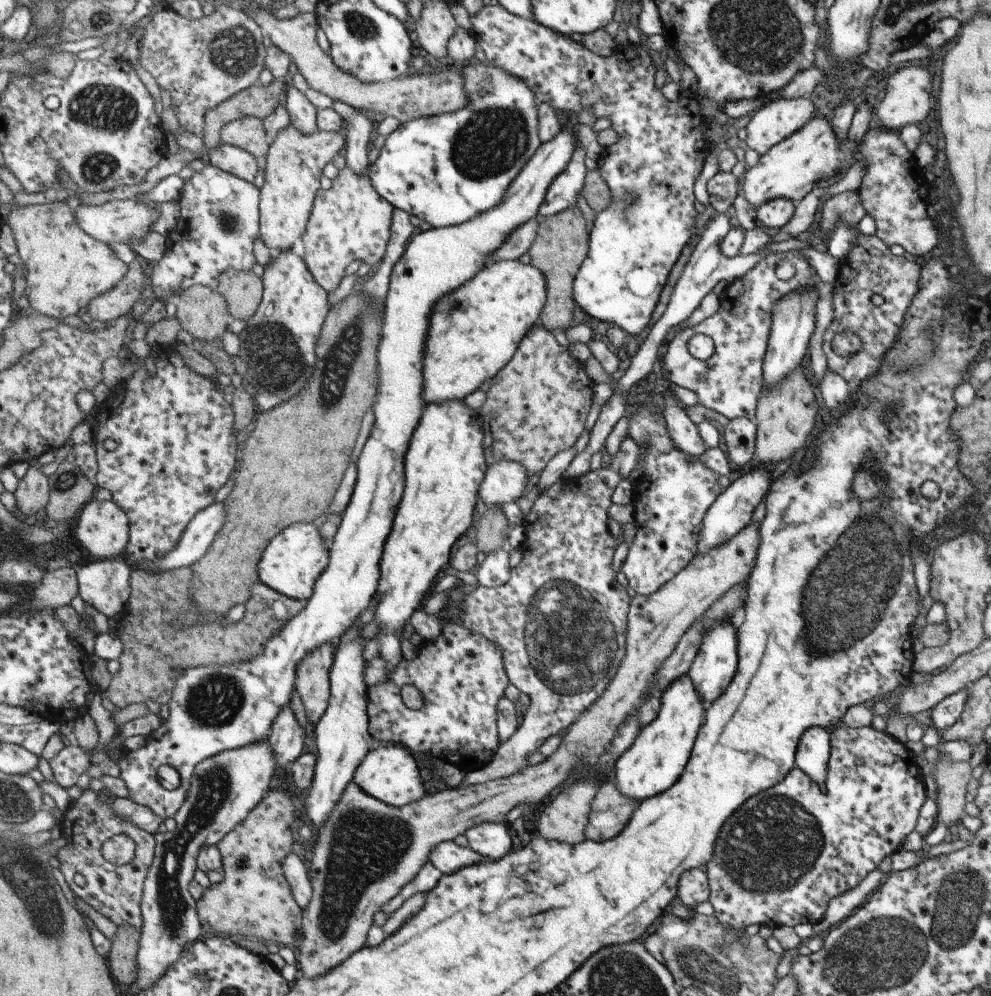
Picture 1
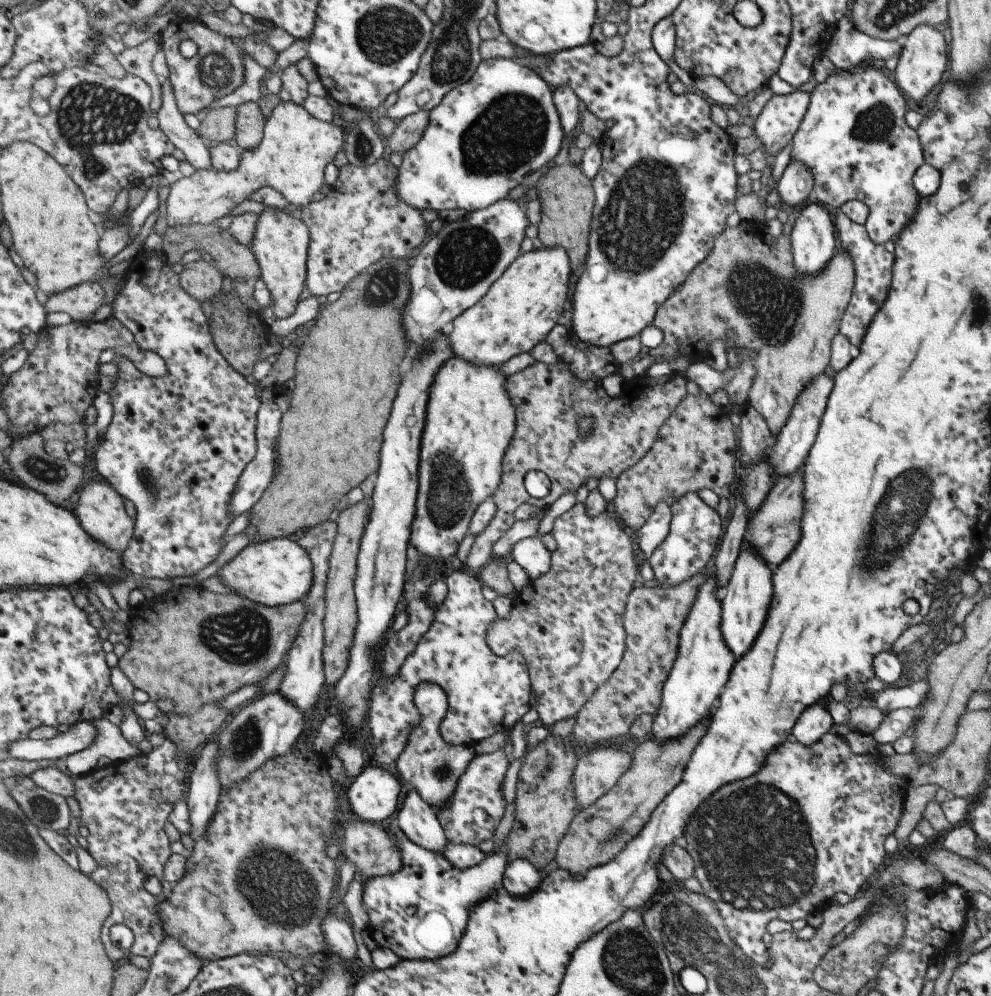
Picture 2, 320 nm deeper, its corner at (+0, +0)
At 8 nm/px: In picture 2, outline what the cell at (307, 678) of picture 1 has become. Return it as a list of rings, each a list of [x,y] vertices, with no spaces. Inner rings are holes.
[[[363,498],[359,504],[349,506],[339,514],[338,536],[330,558],[330,574],[326,590],[326,618],[324,620],[326,648],[324,664],[327,684],[336,685],[346,675],[351,647],[354,646],[355,633],[358,630],[359,613],[358,598],[355,590],[355,579],[358,578],[358,558],[362,548],[362,540],[369,526],[373,503],[370,498]]]

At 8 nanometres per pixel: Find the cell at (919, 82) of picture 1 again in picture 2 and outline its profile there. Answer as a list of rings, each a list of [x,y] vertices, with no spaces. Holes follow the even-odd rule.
[[[917,26],[911,33],[903,38],[897,66],[892,72],[891,78],[897,89],[919,103],[924,100],[926,94],[938,87],[941,74],[945,72],[947,62],[947,48],[940,34],[940,29],[931,26]]]

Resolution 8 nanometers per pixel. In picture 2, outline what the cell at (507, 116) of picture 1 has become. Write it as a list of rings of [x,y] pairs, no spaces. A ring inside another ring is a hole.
[[[497,58],[497,59],[483,59],[479,68],[475,72],[473,78],[461,86],[457,86],[454,90],[451,90],[442,102],[434,109],[430,111],[430,126],[426,130],[426,134],[423,139],[415,148],[411,148],[407,154],[403,157],[403,162],[399,166],[399,176],[395,180],[395,192],[397,192],[397,198],[403,200],[405,204],[413,206],[413,208],[419,208],[419,210],[435,210],[440,212],[441,210],[453,210],[464,209],[468,213],[479,211],[480,209],[490,208],[493,204],[499,202],[499,200],[507,199],[509,192],[523,184],[527,180],[527,176],[531,176],[533,172],[541,170],[543,166],[547,166],[549,162],[553,162],[553,158],[561,152],[561,148],[566,145],[565,132],[563,132],[563,124],[561,124],[561,116],[555,108],[554,102],[554,89],[551,85],[547,84],[545,80],[535,70],[527,68],[527,66],[521,66],[519,62],[510,60],[509,58]]]

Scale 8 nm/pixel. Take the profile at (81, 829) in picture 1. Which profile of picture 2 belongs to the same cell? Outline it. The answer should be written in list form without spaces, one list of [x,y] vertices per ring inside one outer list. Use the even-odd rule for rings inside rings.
[[[167,738],[160,747],[154,748],[148,753],[142,753],[138,757],[134,757],[128,761],[117,761],[111,762],[106,767],[99,768],[97,767],[95,770],[81,776],[77,776],[74,778],[76,784],[76,800],[79,802],[81,808],[81,822],[84,827],[84,833],[87,837],[87,842],[89,847],[87,848],[88,853],[93,857],[95,862],[97,863],[97,868],[89,874],[99,886],[103,886],[105,890],[107,890],[107,894],[109,894],[109,898],[111,899],[112,904],[112,912],[106,920],[106,924],[103,926],[102,936],[103,944],[107,945],[107,954],[110,956],[111,960],[116,960],[117,962],[122,963],[126,960],[127,956],[145,956],[148,959],[153,958],[155,954],[157,954],[157,948],[159,948],[159,944],[163,942],[163,938],[166,936],[165,929],[165,920],[163,920],[163,914],[159,914],[159,904],[163,904],[166,898],[169,898],[173,894],[174,885],[171,882],[167,881],[165,878],[165,871],[167,862],[169,862],[169,856],[171,853],[171,840],[169,840],[169,836],[167,836],[167,832],[165,832],[165,824],[167,824],[167,818],[171,816],[171,812],[175,810],[175,802],[179,802],[179,800],[186,798],[188,786],[183,786],[185,784],[185,778],[187,778],[187,770],[189,770],[189,756],[187,756],[187,750],[181,749],[176,743],[174,743],[171,739]],[[149,876],[155,876],[162,883],[162,896],[153,896],[147,888],[145,888],[145,884],[143,884],[143,878],[147,880]],[[115,924],[124,924],[127,926],[134,934],[134,942],[133,946],[131,946],[127,952],[116,947],[111,940],[111,928],[115,926]]]

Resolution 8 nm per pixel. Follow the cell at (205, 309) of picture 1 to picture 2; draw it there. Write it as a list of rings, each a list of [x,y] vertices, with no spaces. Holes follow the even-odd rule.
[[[205,259],[189,263],[184,266],[184,269],[180,273],[181,286],[183,286],[193,298],[197,298],[201,304],[203,304],[205,300],[213,301],[214,297],[220,294],[223,290],[223,277],[222,273],[215,268],[215,265],[210,264],[210,262],[207,262]]]

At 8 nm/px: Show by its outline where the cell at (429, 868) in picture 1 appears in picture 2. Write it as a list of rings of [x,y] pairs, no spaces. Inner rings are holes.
[[[389,825],[387,832],[401,850],[403,870],[389,876],[377,876],[367,882],[363,906],[370,923],[365,929],[377,948],[389,948],[399,960],[437,960],[453,954],[467,932],[475,904],[485,902],[504,888],[503,878],[509,858],[507,838],[499,852],[491,852],[485,862],[459,870],[445,854],[431,852],[409,840],[399,825]]]

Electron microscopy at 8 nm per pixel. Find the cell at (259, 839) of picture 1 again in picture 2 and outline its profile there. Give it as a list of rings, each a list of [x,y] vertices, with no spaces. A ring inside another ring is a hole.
[[[297,741],[293,750],[283,756],[275,757],[263,763],[255,772],[252,772],[246,779],[236,782],[233,786],[220,796],[220,803],[211,820],[211,826],[207,830],[207,836],[203,840],[196,840],[195,847],[191,855],[188,856],[187,872],[184,879],[179,880],[173,887],[173,894],[165,899],[163,904],[159,904],[159,914],[163,914],[165,920],[166,934],[175,936],[187,950],[195,952],[205,963],[233,957],[243,953],[271,954],[271,952],[291,952],[299,954],[299,958],[313,960],[313,954],[322,954],[328,948],[323,934],[323,918],[327,918],[331,911],[331,898],[337,888],[337,866],[335,859],[327,856],[327,842],[333,836],[335,830],[335,816],[339,814],[339,802],[337,802],[337,790],[335,782],[329,774],[329,764],[325,758],[319,754],[318,750],[313,750],[309,744]]]

